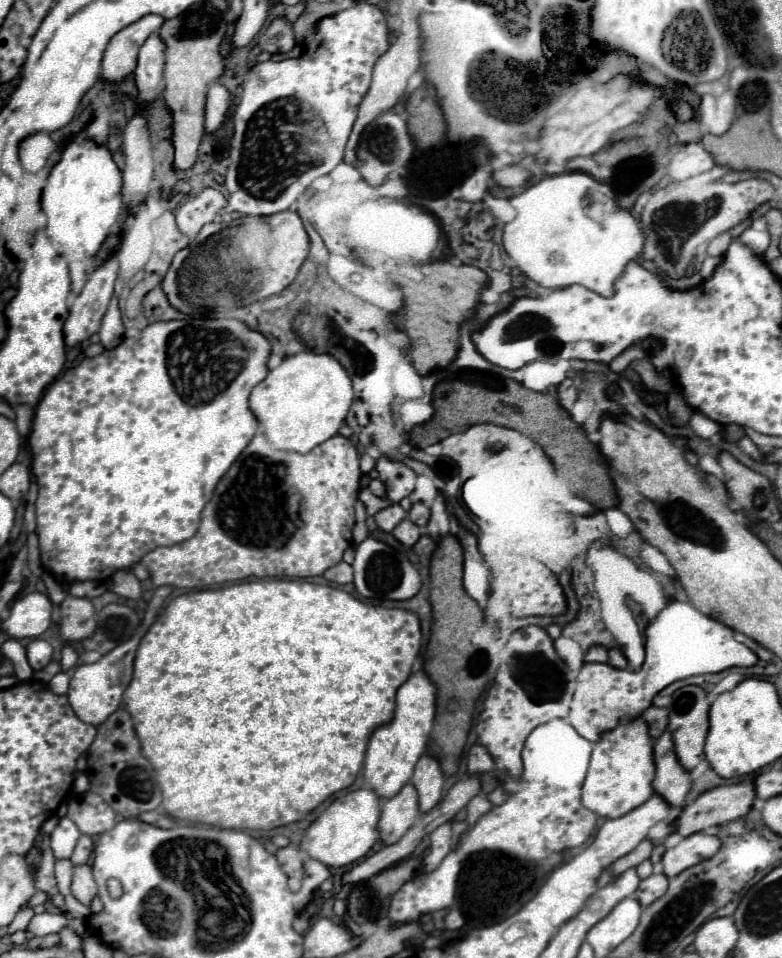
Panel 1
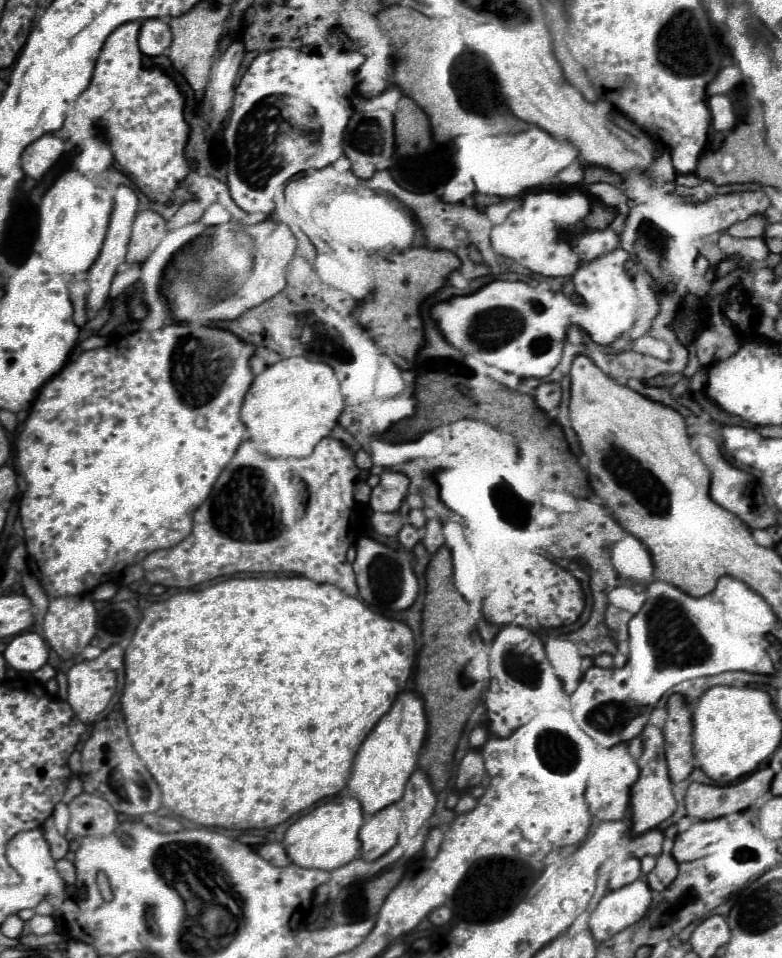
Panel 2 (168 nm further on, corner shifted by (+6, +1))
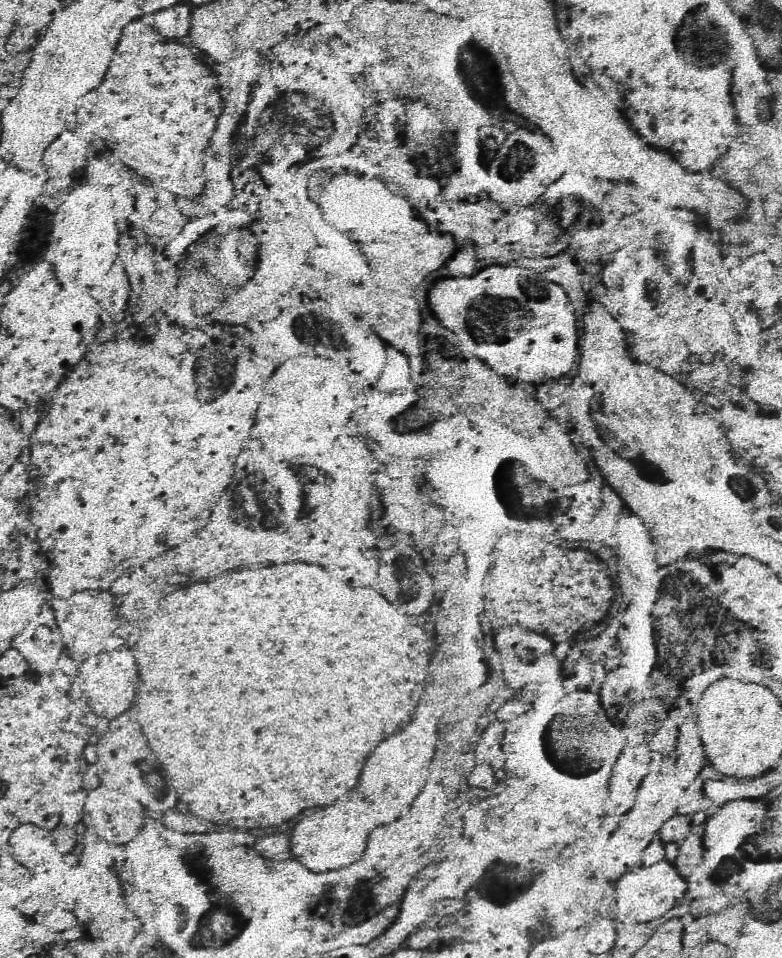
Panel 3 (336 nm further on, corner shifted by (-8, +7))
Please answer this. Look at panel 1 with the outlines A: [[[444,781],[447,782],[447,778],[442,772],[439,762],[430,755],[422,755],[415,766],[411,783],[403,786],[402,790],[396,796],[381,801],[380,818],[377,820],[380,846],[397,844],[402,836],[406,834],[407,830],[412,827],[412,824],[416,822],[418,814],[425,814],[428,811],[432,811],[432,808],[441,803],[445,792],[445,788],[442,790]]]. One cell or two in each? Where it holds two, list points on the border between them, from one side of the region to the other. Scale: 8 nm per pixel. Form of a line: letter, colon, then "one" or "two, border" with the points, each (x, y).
A: two, border (411, 782), (415, 789), (420, 813)

